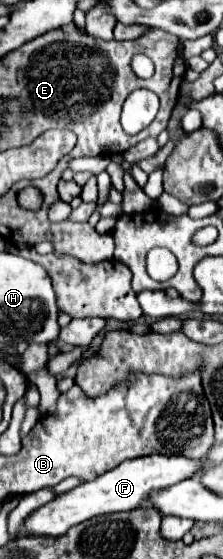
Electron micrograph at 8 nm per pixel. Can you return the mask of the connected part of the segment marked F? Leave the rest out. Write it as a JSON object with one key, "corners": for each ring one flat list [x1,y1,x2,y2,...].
{"corners":[[149,454,121,462,117,468,95,478,93,482,83,482,67,494,55,496,51,502,35,510,19,530,19,536,63,536,71,526,85,522,93,516,111,514,111,512,129,512,143,506,143,500,157,488,169,488,187,478,199,476,207,468,205,460,193,460,187,456,167,456,167,454]]}

